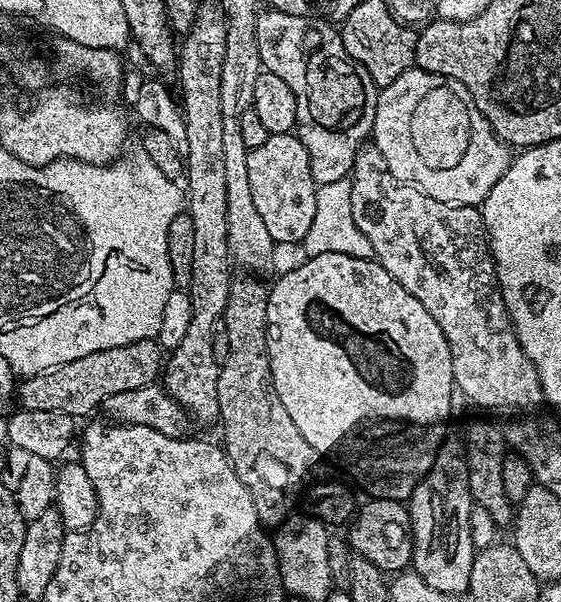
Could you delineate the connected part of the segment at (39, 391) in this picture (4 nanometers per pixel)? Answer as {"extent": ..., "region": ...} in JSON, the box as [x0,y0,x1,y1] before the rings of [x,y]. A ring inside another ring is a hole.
{"extent":[18,338,161,420],"region":[[[147,338],[134,344],[122,344],[118,348],[92,352],[90,356],[70,360],[70,364],[44,370],[41,374],[29,374],[19,383],[18,402],[25,410],[62,412],[80,420],[83,419],[83,414],[88,414],[91,410],[99,411],[108,397],[151,386],[161,374],[161,347],[153,339]]]}

